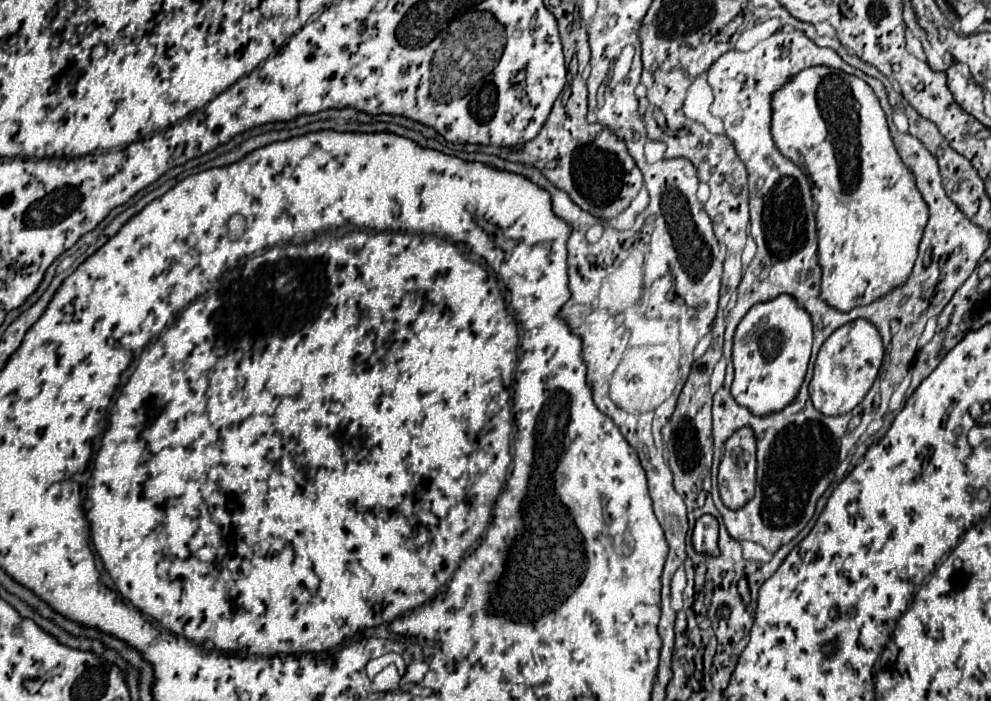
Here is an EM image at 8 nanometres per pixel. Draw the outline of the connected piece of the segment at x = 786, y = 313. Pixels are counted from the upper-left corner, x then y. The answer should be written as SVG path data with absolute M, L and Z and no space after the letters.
M780 294L772 300L754 304L740 320L734 334L734 382L732 396L752 414L768 414L784 408L796 398L796 392L806 376L812 350L812 320L800 308L794 296Z

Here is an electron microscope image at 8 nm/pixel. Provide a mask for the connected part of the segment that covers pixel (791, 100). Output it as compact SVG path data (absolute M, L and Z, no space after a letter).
M806 68L776 92L772 98L772 110L772 138L778 150L792 162L802 162L812 180L818 256L824 276L822 298L830 306L848 312L856 306L878 300L896 284L904 284L912 272L920 236L928 222L928 206L916 188L914 176L902 164L892 144L886 116L872 88L864 80L836 68Z

